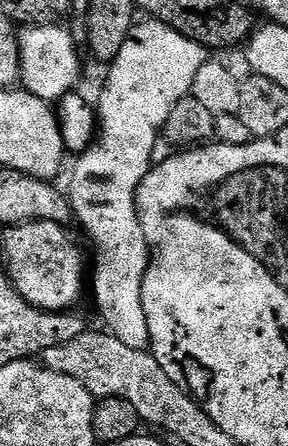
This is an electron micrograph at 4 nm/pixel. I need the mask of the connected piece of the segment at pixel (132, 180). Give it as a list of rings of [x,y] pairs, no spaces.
[[[154,18],[137,22],[122,53],[107,68],[108,80],[98,103],[98,138],[75,160],[70,190],[70,211],[88,230],[96,246],[96,268],[90,271],[90,291],[104,318],[108,334],[130,349],[147,351],[150,333],[142,309],[142,281],[150,252],[136,212],[136,191],[153,166],[156,138],[161,138],[166,117],[178,101],[192,94],[198,69],[209,62],[209,52]]]

